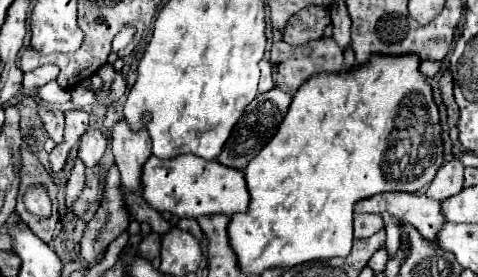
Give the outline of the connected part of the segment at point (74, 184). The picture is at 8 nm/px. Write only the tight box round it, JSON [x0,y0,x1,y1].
[64,156,84,210]

